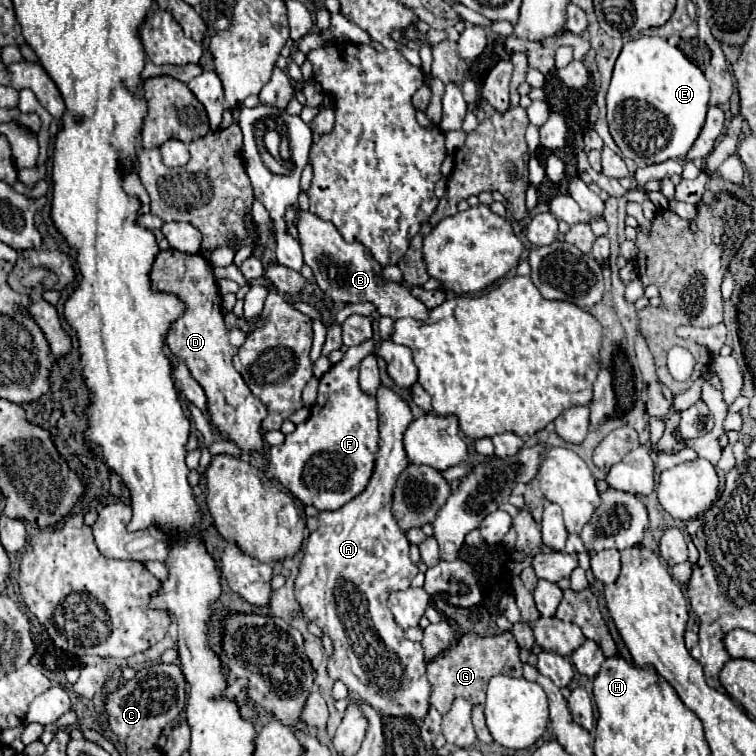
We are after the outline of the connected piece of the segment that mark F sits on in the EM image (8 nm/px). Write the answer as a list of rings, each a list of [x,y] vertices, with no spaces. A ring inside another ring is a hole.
[[[364,341],[364,345],[358,345],[356,349],[348,349],[342,357],[340,363],[336,363],[334,367],[330,367],[322,377],[320,377],[320,387],[318,387],[318,401],[314,403],[314,407],[310,409],[310,417],[300,423],[296,427],[294,433],[286,435],[286,441],[278,447],[270,447],[268,451],[268,471],[270,475],[282,485],[286,487],[294,497],[298,497],[304,505],[312,505],[318,511],[336,511],[340,509],[344,503],[348,503],[350,499],[354,499],[356,495],[360,495],[364,491],[364,487],[368,485],[368,479],[372,475],[374,469],[374,455],[378,449],[378,409],[376,409],[376,399],[368,397],[360,385],[358,385],[358,367],[360,367],[360,359],[364,359],[368,353],[372,353],[374,349],[374,341]],[[328,465],[330,471],[328,475],[324,475],[322,471],[312,471],[312,483],[308,483],[306,475],[308,475],[308,467],[322,467]]]

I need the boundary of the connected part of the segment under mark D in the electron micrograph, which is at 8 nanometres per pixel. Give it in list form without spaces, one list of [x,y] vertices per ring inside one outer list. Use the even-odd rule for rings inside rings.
[[[176,249],[160,251],[152,269],[152,287],[176,293],[186,303],[184,317],[180,317],[180,321],[172,325],[172,333],[168,333],[168,349],[172,349],[172,353],[186,363],[192,377],[204,385],[204,391],[208,393],[208,419],[212,427],[226,439],[234,441],[242,451],[262,451],[264,439],[260,423],[266,417],[266,407],[252,395],[242,375],[232,365],[234,347],[228,341],[228,329],[222,315],[222,297],[210,261],[198,253],[188,255]]]

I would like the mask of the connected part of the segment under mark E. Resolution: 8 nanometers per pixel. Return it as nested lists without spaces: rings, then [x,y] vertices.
[[[638,37],[622,47],[614,65],[612,83],[608,87],[608,125],[610,133],[624,157],[630,157],[638,167],[664,163],[668,159],[684,159],[694,141],[698,139],[706,121],[710,87],[702,71],[690,63],[678,47],[668,45],[662,37]]]

